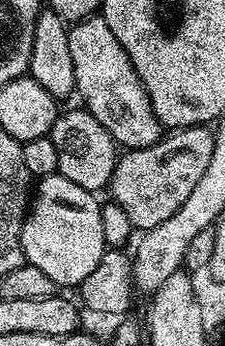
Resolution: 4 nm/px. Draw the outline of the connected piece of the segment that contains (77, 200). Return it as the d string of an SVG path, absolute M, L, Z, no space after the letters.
M58 172L38 179L33 194L33 201L21 228L21 248L26 265L41 268L41 272L45 272L45 276L49 276L49 280L53 280L56 287L78 288L85 280L85 276L90 276L93 268L97 268L104 250L108 249L105 232L101 228L100 199L95 199L98 197L92 191L73 184L73 180Z

